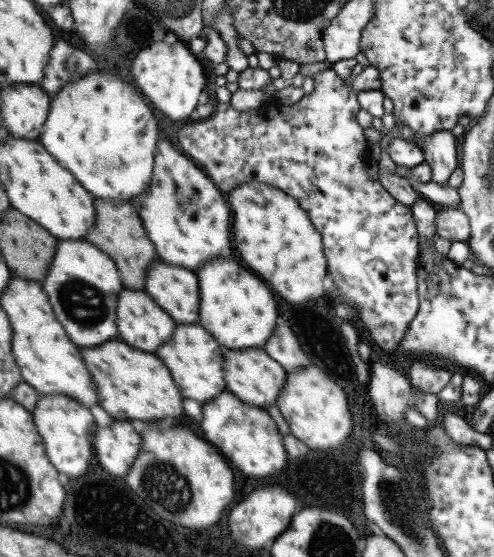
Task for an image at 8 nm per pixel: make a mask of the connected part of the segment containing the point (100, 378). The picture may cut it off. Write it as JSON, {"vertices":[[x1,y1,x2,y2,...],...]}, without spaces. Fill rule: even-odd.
{"vertices":[[121,336,93,349,87,347,81,349,85,364,97,386,99,405,116,419,139,419,142,422,175,419,175,423,177,419,183,419,184,395,173,378,169,366,156,354,133,349,129,343,119,337]]}

